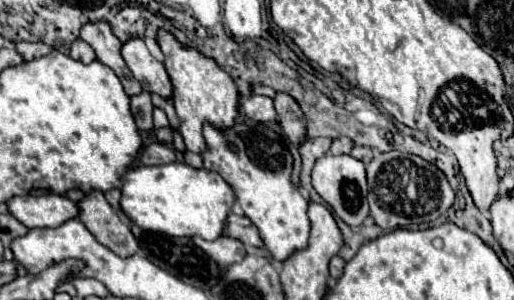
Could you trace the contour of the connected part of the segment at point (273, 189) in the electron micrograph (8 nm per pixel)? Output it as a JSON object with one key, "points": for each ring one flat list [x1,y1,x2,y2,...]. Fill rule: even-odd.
{"points":[[236,117,230,129,214,129,204,125,204,167,220,173,236,191,238,203,244,215,260,229,264,247,276,261,284,261,294,249,302,249,308,243,310,219,308,201,292,183,292,153,286,149,284,137,270,125,242,121],[286,151,286,155,284,155]]}

